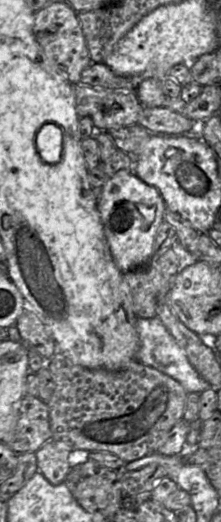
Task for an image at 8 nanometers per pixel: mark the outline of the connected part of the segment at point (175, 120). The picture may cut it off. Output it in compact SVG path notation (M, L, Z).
M144 107L137 124L153 134L182 135L192 130L194 121L167 107Z

